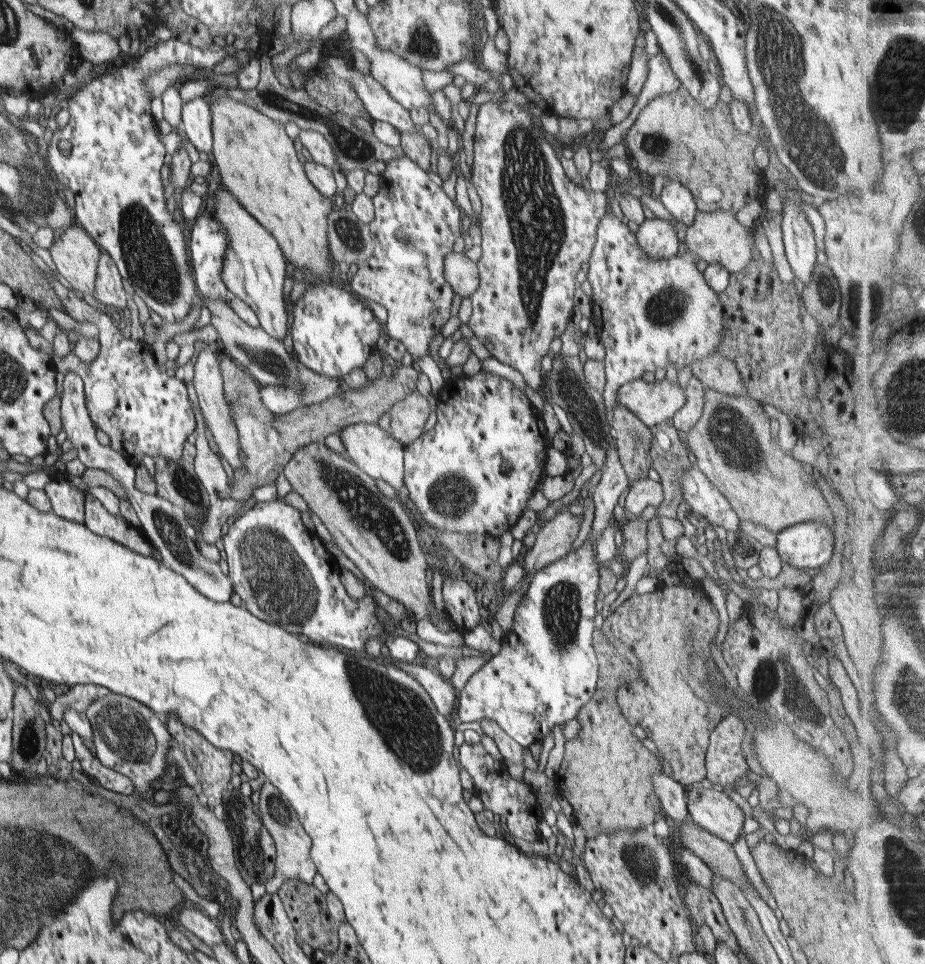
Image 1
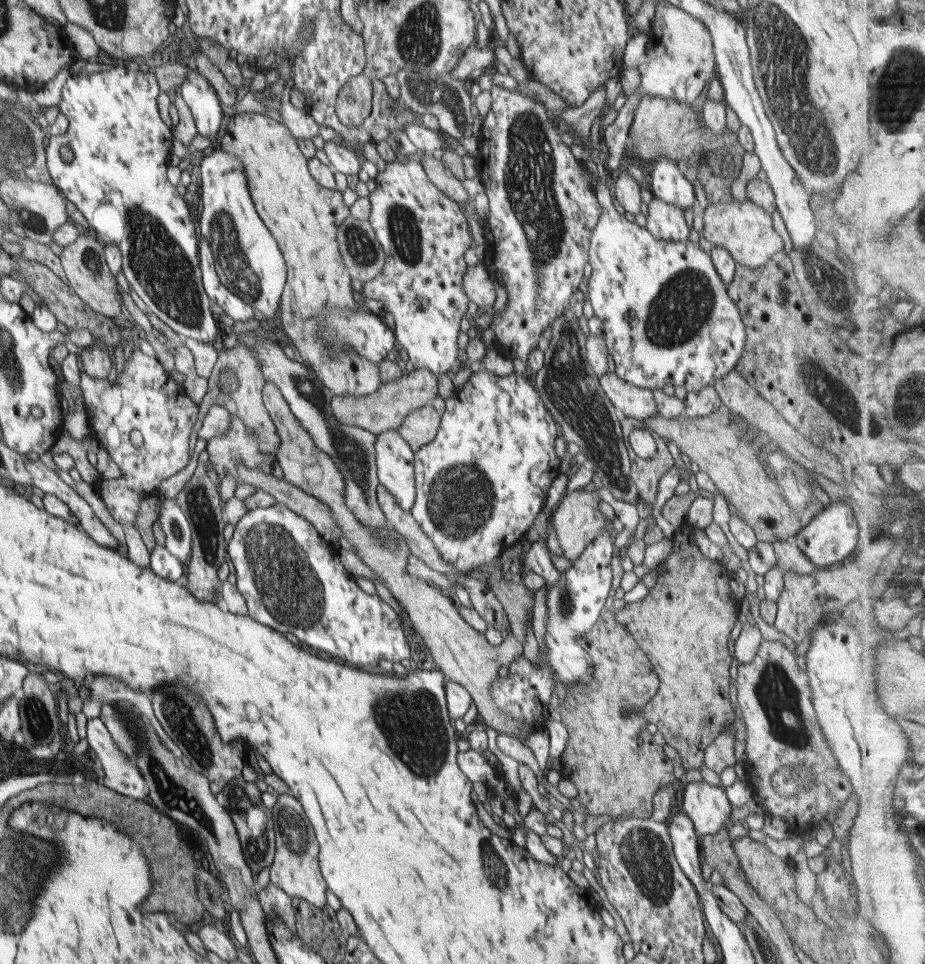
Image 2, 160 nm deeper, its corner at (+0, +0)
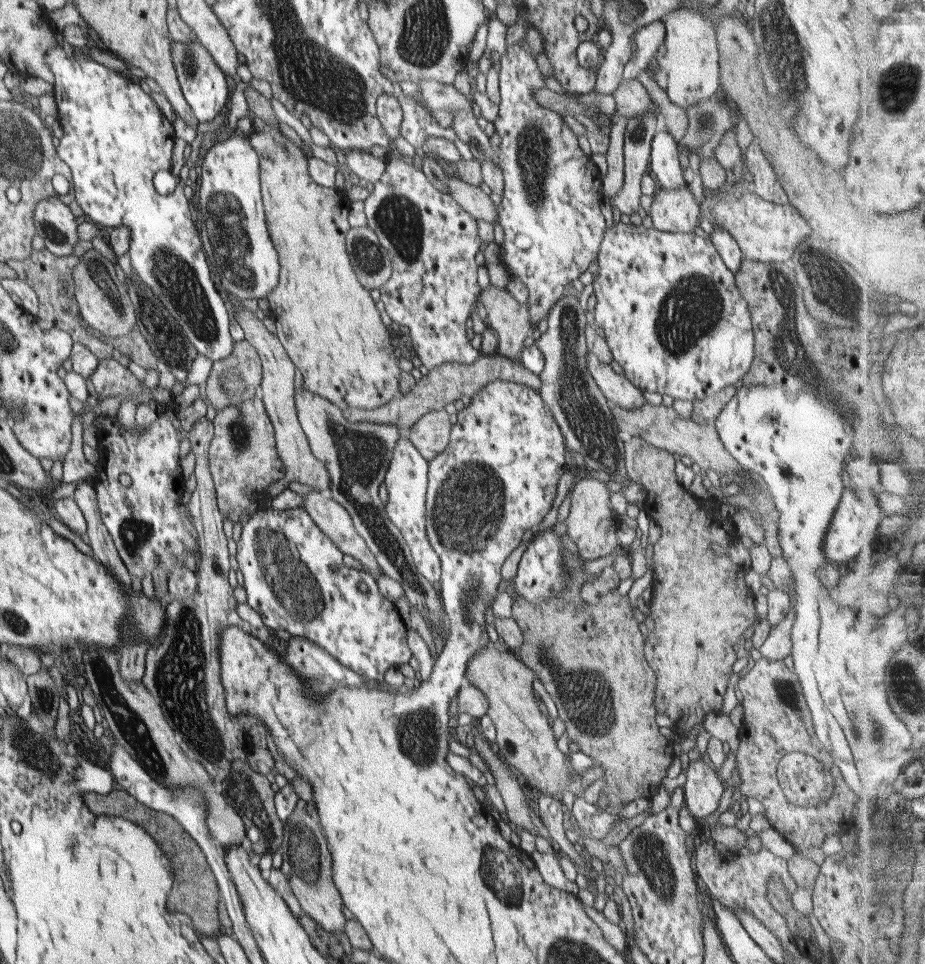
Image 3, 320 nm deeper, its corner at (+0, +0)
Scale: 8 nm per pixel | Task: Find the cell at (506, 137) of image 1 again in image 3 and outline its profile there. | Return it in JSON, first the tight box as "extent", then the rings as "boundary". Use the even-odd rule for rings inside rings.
{"extent":[493,43,606,331],"boundary":[[[515,43],[511,47],[507,47],[506,52],[501,56],[499,70],[499,92],[501,96],[500,108],[498,117],[493,122],[495,126],[495,132],[500,135],[502,141],[500,142],[499,149],[501,150],[501,171],[504,174],[504,193],[501,195],[502,200],[497,205],[499,212],[499,224],[501,224],[504,230],[504,250],[501,251],[502,266],[509,272],[516,272],[518,274],[518,280],[521,280],[528,288],[529,303],[526,305],[529,313],[531,314],[531,323],[533,324],[533,330],[536,331],[537,324],[543,318],[547,318],[547,314],[550,312],[552,306],[555,306],[558,299],[566,296],[566,286],[571,284],[572,280],[579,278],[595,260],[597,260],[597,254],[602,243],[602,237],[604,237],[604,230],[606,230],[606,221],[600,211],[600,201],[603,200],[602,187],[599,183],[602,181],[602,176],[598,167],[593,163],[590,156],[586,155],[580,146],[578,145],[578,137],[570,129],[570,127],[564,121],[564,118],[555,111],[548,108],[543,108],[536,102],[536,98],[532,96],[534,89],[542,89],[547,87],[545,76],[538,67],[536,57],[532,55],[531,50],[527,47],[526,43]]]}

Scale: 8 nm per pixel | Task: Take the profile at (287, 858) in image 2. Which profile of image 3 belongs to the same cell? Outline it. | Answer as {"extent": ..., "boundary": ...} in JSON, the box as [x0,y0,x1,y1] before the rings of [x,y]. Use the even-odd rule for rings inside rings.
{"extent":[281,799,347,933],"boundary":[[[299,799],[293,813],[283,824],[281,869],[288,877],[290,888],[299,900],[301,910],[306,912],[308,917],[312,917],[322,929],[338,933],[338,930],[344,931],[347,919],[342,914],[344,903],[332,876],[331,850],[318,820],[306,813],[306,803],[304,799]]]}

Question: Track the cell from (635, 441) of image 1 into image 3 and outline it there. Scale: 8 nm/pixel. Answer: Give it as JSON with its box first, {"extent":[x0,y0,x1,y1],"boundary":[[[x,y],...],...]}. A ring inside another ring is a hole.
{"extent":[625,437,761,737],"boundary":[[[632,437],[625,439],[625,464],[626,464],[626,473],[628,473],[628,479],[634,481],[634,483],[641,484],[647,493],[646,501],[644,502],[644,511],[651,520],[654,520],[658,526],[661,527],[661,537],[658,538],[658,542],[655,542],[653,550],[653,559],[654,559],[654,576],[652,582],[652,597],[650,605],[646,608],[648,610],[649,616],[651,616],[654,621],[654,632],[646,638],[646,660],[650,665],[650,668],[655,672],[656,677],[656,710],[658,714],[666,712],[668,717],[672,721],[672,730],[680,736],[689,737],[690,731],[696,725],[702,725],[702,728],[698,731],[697,737],[700,732],[704,731],[703,720],[708,713],[720,713],[722,712],[722,700],[724,700],[724,694],[726,694],[726,684],[730,680],[730,675],[732,673],[732,665],[736,662],[736,650],[734,646],[740,642],[742,634],[750,628],[753,624],[757,625],[761,619],[756,614],[756,609],[754,608],[754,595],[751,593],[751,590],[748,589],[744,582],[744,568],[738,564],[735,564],[730,559],[728,553],[728,545],[731,542],[734,542],[736,534],[734,525],[729,521],[729,518],[720,517],[720,506],[724,503],[720,497],[712,493],[706,501],[696,499],[690,492],[689,489],[685,489],[682,485],[678,483],[676,479],[674,468],[675,468],[675,458],[667,450],[656,449],[651,445],[648,445],[644,440],[639,437]]]}

